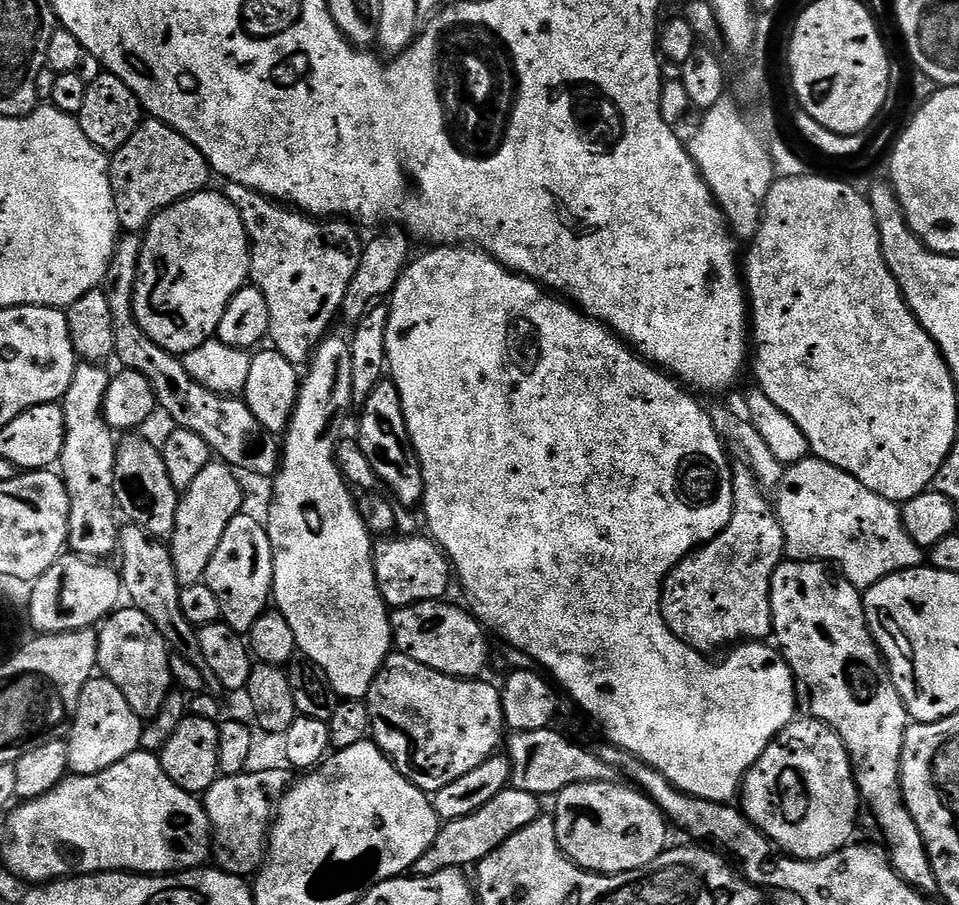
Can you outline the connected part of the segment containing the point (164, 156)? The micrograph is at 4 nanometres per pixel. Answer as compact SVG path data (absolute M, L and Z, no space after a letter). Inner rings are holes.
M148 118L140 129L111 157L112 193L121 229L140 234L155 216L187 196L209 187L210 169L206 158L178 130L155 118Z

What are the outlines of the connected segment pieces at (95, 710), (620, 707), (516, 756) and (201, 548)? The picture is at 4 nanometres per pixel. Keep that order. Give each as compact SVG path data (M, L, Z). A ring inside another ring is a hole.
M106 678L88 680L84 683L75 717L70 724L70 735L67 737L69 769L77 776L93 776L122 762L122 758L141 747L144 728L140 724L143 724L142 717L134 714L130 702L126 702L122 690L118 690L114 682Z
M436 246L428 251L432 252L409 263L391 294L385 354L390 379L402 398L406 430L410 430L422 466L422 509L429 519L431 539L452 561L458 584L472 595L477 604L476 619L491 631L493 628L510 647L517 648L517 653L541 664L539 667L545 673L552 672L551 679L572 695L582 711L609 728L608 736L612 739L609 741L615 747L666 774L688 796L718 804L735 801L746 773L776 737L797 719L798 681L784 653L771 643L741 642L727 653L725 660L715 664L705 653L679 640L662 618L660 594L664 579L685 556L714 539L736 511L732 464L724 453L725 441L716 432L709 409L700 405L696 401L699 399L679 380L633 351L608 325L593 320L567 299L557 298L527 276L503 268L487 252L475 246Z
M549 726L542 730L517 732L511 738L512 762L511 787L526 790L541 798L555 797L562 790L575 784L614 784L618 780L618 769L610 766L595 751L575 744L568 736L555 732Z
M213 462L190 482L190 486L183 489L180 496L180 505L176 511L176 525L170 537L170 547L172 549L172 561L174 570L180 585L201 583L206 574L206 566L210 566L210 558L214 558L214 550L218 550L218 542L222 542L222 534L226 534L226 526L235 516L241 515L244 504L244 488L240 485L241 477L233 469L223 462Z

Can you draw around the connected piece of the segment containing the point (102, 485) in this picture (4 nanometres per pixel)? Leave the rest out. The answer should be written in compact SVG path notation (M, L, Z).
M77 363L70 390L66 390L62 407L64 409L64 441L58 461L58 475L63 478L66 494L70 498L70 522L68 523L68 548L75 555L85 558L108 558L118 548L121 525L116 524L118 505L116 502L116 450L117 433L104 417L104 399L112 376L104 364Z

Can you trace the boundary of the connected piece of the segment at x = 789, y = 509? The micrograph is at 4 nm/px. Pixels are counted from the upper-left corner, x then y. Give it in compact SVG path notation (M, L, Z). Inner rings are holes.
M809 456L789 465L779 490L777 516L783 527L785 555L789 559L838 564L844 578L861 590L871 588L890 573L923 563L924 550L910 538L899 505L874 494L853 475L825 460Z

